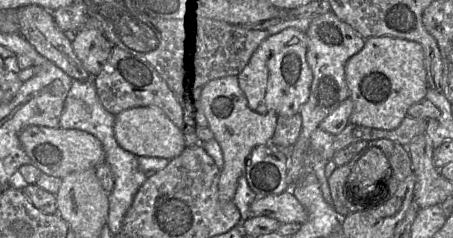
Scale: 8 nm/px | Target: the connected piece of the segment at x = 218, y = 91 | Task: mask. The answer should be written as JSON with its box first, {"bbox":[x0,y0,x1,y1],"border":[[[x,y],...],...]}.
{"bbox":[202,76,278,203],"border":[[[236,76],[224,77],[212,83],[206,89],[202,103],[214,139],[220,145],[223,153],[224,167],[218,184],[218,198],[223,203],[232,201],[238,179],[245,173],[246,161],[251,151],[257,146],[271,143],[278,114],[269,112],[261,115],[251,110]]]}

